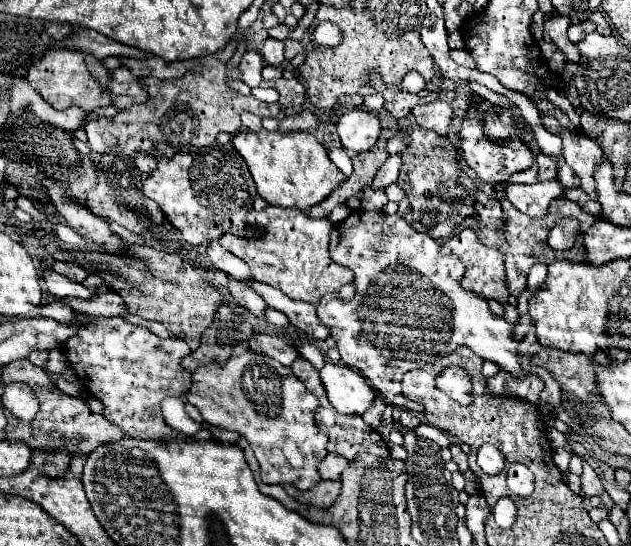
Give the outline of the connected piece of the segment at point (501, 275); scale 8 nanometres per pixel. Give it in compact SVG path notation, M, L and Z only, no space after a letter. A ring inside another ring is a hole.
M464 229L460 235L454 235L452 239L444 241L442 243L442 255L446 255L446 253L456 255L464 263L466 273L464 273L460 285L466 287L466 291L472 291L482 299L494 299L502 305L508 301L510 293L506 291L506 283L504 283L506 271L502 267L502 253L494 251L490 247L482 247L482 243L478 243L478 237L474 235L472 229Z

